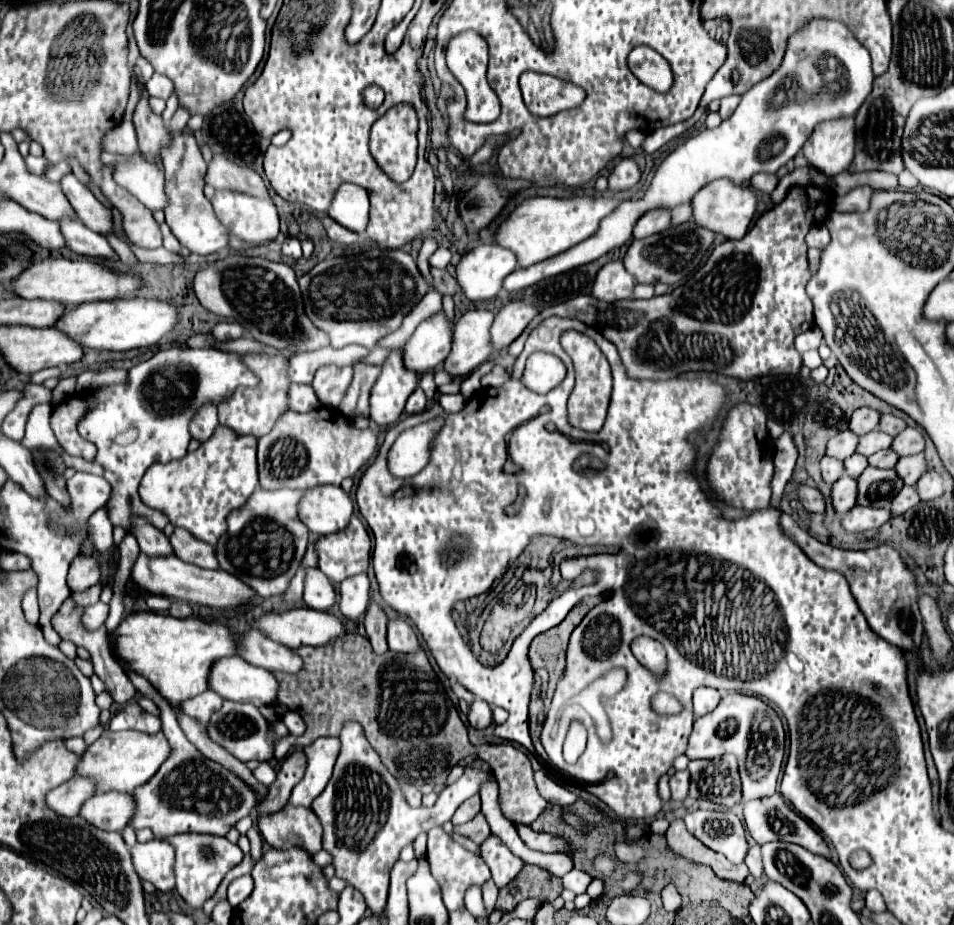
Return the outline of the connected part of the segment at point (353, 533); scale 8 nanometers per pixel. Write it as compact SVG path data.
M352 516L346 530L320 536L316 546L318 568L336 584L368 570L370 536L358 516Z

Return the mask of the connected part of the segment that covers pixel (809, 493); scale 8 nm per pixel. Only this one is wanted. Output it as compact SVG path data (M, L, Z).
M800 484L798 486L798 502L810 510L810 512L824 512L824 496L814 488L814 486L808 486L808 484Z

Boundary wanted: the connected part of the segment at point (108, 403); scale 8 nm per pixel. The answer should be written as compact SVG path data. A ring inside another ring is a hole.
M172 346L130 368L130 380L126 386L114 384L100 388L100 392L96 394L98 406L90 410L78 424L80 434L90 434L90 442L98 446L98 456L94 462L72 458L64 454L60 446L56 446L48 422L50 404L38 404L30 410L22 446L26 446L28 450L58 450L58 454L62 454L62 462L66 462L66 468L106 478L112 486L112 496L106 502L112 526L122 526L126 532L130 532L130 518L134 518L134 514L142 514L146 520L150 520L152 526L164 530L164 526L168 524L166 514L148 508L138 496L138 484L144 472L154 462L172 462L186 456L186 448L192 438L188 424L202 404L220 404L238 386L256 384L258 378L242 364L238 354L220 352L214 348Z

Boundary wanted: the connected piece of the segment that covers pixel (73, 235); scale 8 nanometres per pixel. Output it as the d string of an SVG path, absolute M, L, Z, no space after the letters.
M64 218L60 220L62 234L66 236L68 248L84 258L104 258L104 260L118 260L118 254L112 250L108 240L92 230L88 230L78 218Z

